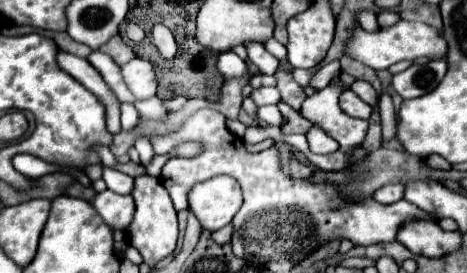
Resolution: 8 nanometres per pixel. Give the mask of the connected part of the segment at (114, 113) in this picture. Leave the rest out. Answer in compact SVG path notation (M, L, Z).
M64 51L58 53L58 65L102 101L102 105L106 107L108 131L114 135L120 133L120 129L122 129L120 127L120 101L114 95L114 91L106 85L104 77L86 59L76 57L76 55L68 55Z

